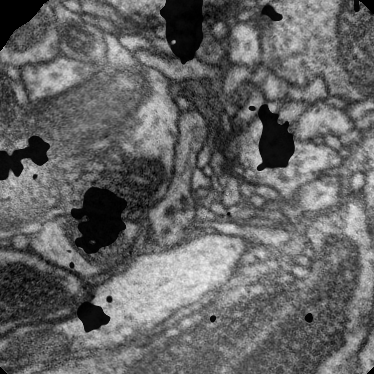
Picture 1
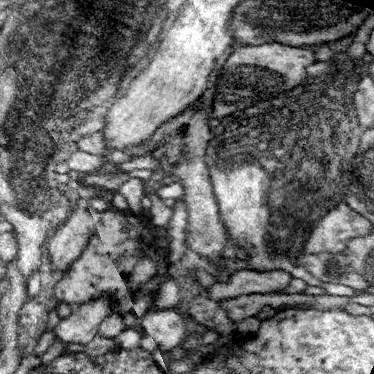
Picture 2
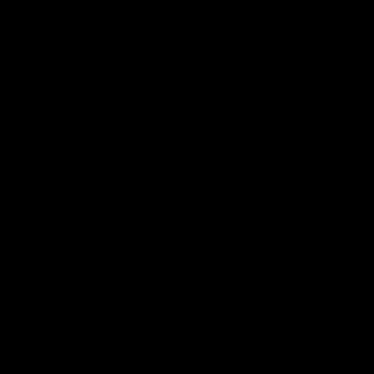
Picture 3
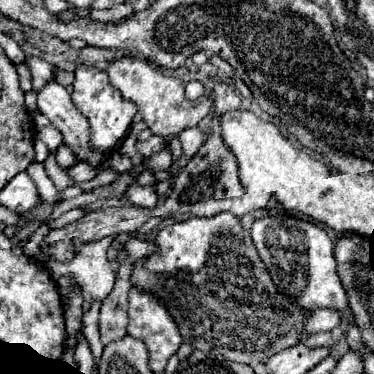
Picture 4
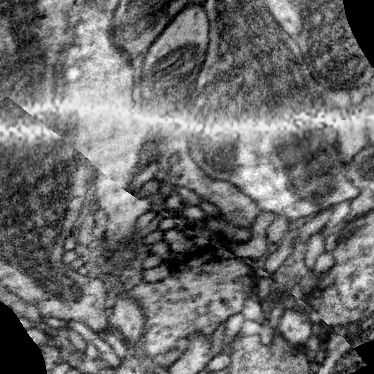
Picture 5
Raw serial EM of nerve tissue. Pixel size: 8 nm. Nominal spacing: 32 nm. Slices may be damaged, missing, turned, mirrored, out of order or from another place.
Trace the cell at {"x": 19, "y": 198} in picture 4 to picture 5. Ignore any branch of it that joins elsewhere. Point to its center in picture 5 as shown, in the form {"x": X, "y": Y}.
{"x": 296, "y": 327}

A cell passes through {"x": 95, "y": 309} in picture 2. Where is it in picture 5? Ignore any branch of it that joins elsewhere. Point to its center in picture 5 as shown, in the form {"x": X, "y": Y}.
{"x": 194, "y": 359}

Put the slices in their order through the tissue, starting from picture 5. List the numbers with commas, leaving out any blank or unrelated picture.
5, 1, 2, 4

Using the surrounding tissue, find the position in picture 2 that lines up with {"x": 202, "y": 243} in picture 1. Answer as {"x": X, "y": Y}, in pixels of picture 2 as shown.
{"x": 142, "y": 137}

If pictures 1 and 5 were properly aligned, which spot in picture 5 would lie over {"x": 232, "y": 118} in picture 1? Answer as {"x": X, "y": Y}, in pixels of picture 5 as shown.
{"x": 255, "y": 279}

